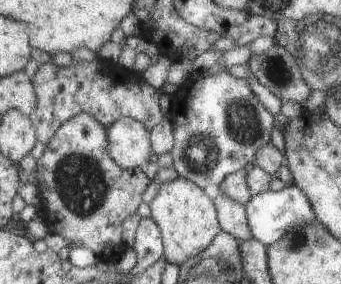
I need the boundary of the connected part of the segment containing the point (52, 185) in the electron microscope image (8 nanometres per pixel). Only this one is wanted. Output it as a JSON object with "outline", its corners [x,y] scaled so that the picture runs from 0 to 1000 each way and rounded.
{"outline":[[[240,394],[217,412],[208,412],[205,423],[188,433],[182,447],[161,465],[161,475],[132,511],[132,532],[123,553],[109,560],[103,595],[109,606],[106,651],[111,655],[111,665],[117,665],[123,718],[123,729],[117,729],[114,761],[129,775],[141,813],[155,824],[179,827],[188,835],[188,842],[194,842],[194,849],[205,849],[205,856],[217,863],[217,873],[246,870],[270,877],[270,884],[276,884],[276,891],[293,905],[296,923],[311,933],[326,933],[331,923],[337,923],[358,894],[358,884],[367,884],[364,870],[370,870],[370,863],[364,863],[358,792],[364,778],[370,778],[381,757],[399,750],[405,729],[411,729],[411,715],[416,715],[416,680],[422,680],[422,665],[434,658],[434,620],[428,609],[422,609],[422,599],[413,588],[387,592],[381,602],[375,602],[326,549],[314,451],[302,440],[302,430],[296,430],[290,415],[276,412],[267,398],[252,394]]]}

